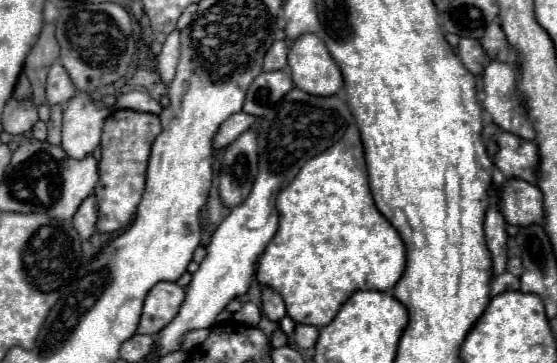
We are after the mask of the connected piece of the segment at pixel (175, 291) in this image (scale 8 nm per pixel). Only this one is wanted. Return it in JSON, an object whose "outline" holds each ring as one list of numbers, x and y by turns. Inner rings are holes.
{"outline":[[158,282,144,300,138,332,156,336,164,326,172,322,172,318,176,318,184,296,184,288,180,288,176,282]]}

